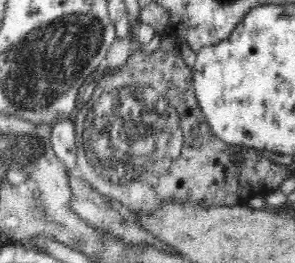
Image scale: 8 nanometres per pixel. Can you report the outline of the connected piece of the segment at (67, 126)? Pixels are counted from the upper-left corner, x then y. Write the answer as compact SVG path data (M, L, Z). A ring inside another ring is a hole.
M57 120L51 129L52 150L67 170L76 170L77 144L76 128L69 120Z

